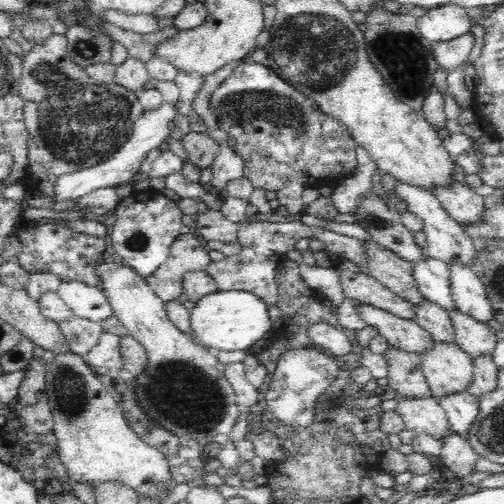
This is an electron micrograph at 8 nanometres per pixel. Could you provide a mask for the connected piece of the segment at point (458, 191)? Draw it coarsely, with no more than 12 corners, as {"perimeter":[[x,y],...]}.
{"perimeter":[[455,179],[430,189],[456,223],[476,222],[484,198]]}

